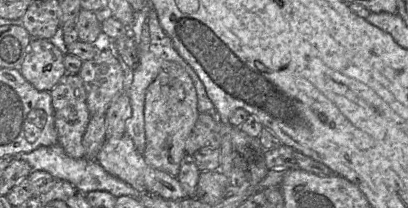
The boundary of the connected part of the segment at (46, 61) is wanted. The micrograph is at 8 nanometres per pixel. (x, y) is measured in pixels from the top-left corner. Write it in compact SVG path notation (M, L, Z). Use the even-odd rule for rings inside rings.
M32 39L20 72L35 89L51 91L67 73L64 55L58 39Z

